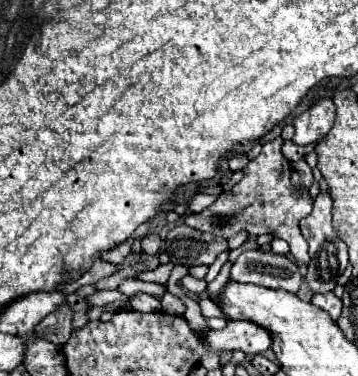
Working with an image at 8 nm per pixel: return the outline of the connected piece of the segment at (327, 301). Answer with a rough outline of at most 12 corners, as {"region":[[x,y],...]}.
{"region":[[334,293],[314,295],[312,303],[334,321],[340,317],[342,301]]}

